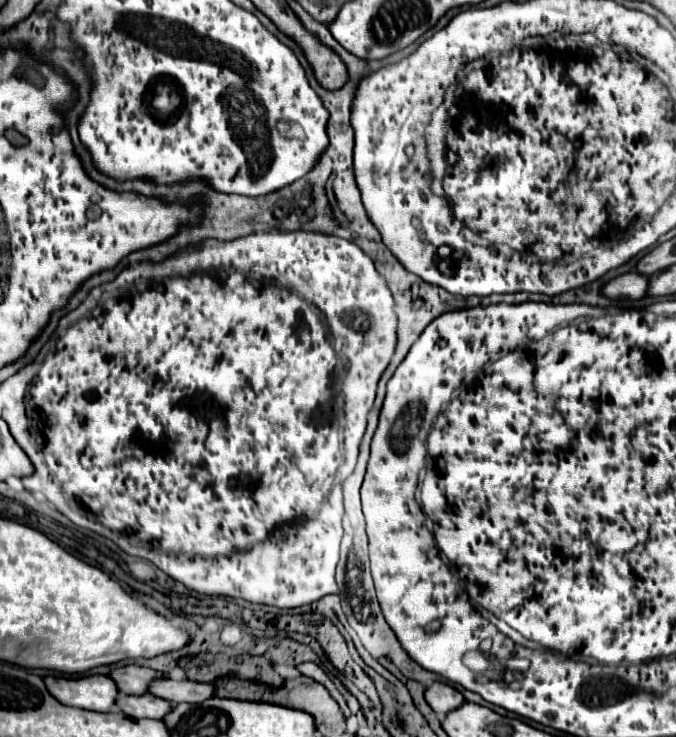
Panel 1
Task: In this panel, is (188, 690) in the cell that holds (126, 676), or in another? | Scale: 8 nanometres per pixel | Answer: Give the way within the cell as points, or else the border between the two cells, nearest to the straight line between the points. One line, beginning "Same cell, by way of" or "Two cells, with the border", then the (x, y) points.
Two cells, with the border (149, 693), (149, 687), (156, 680), (165, 680), (166, 678), (172, 678), (174, 676)

